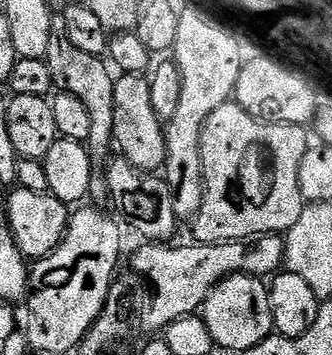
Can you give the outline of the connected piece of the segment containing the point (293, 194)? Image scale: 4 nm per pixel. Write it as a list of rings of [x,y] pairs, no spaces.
[[[226,102],[204,124],[200,156],[204,160],[204,200],[200,212],[192,219],[193,241],[198,244],[211,242],[241,242],[259,234],[282,234],[290,230],[300,212],[304,199],[300,192],[300,160],[308,149],[307,131],[300,126],[282,126],[279,122],[262,122],[248,116],[237,102]]]

